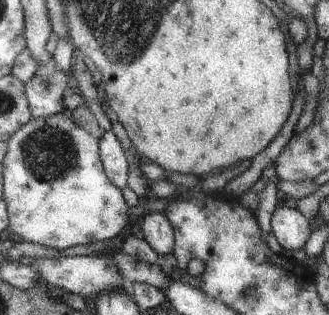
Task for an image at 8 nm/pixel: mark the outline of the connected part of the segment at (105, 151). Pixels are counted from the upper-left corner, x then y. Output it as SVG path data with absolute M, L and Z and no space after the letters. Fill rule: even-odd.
M111 130L105 132L99 139L100 158L104 172L120 190L127 187L128 163L121 142Z

